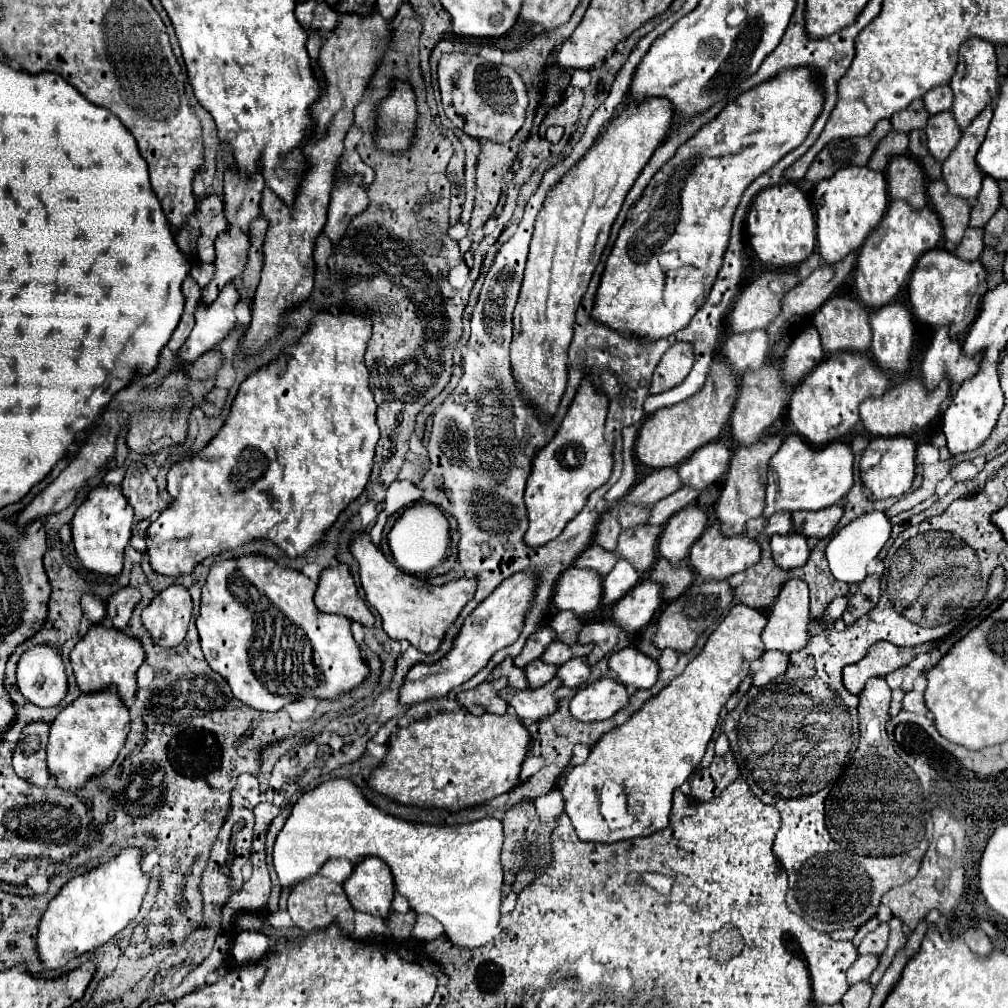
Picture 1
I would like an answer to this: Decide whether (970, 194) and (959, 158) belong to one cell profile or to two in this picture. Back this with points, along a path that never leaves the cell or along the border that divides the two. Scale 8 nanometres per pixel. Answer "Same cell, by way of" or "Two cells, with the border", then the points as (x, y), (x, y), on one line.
Same cell, by way of (973, 180)

